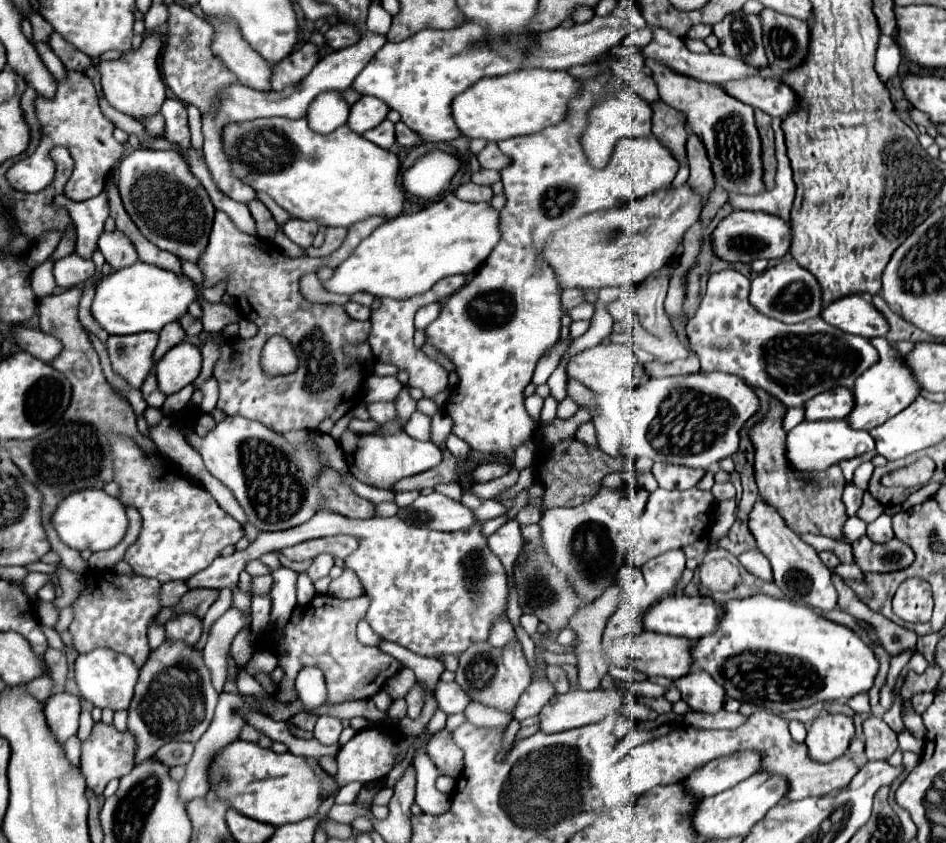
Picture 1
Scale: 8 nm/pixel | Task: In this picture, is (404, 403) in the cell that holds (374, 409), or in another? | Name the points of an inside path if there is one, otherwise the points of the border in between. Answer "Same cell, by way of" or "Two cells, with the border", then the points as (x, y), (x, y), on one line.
Two cells, with the border (381, 425), (385, 422), (390, 422), (391, 420), (395, 419), (396, 408), (394, 405), (394, 401)

